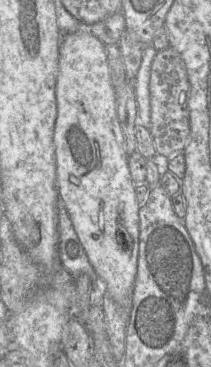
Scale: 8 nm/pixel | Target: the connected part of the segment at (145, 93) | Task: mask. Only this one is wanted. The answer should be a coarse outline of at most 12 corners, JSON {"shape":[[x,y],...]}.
{"shape":[[144,47],[134,79],[138,124],[150,128],[150,75],[157,50]]}

